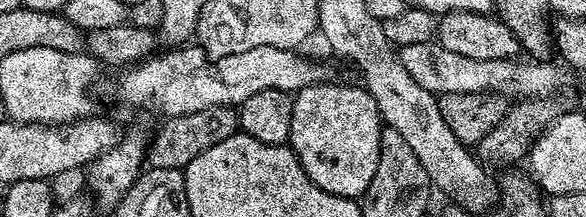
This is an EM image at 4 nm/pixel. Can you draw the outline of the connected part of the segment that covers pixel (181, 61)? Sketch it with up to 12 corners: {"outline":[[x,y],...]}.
{"outline":[[173,47],[121,81],[129,105],[166,118],[239,107],[258,91],[296,95],[325,69],[292,49],[210,59]]}

